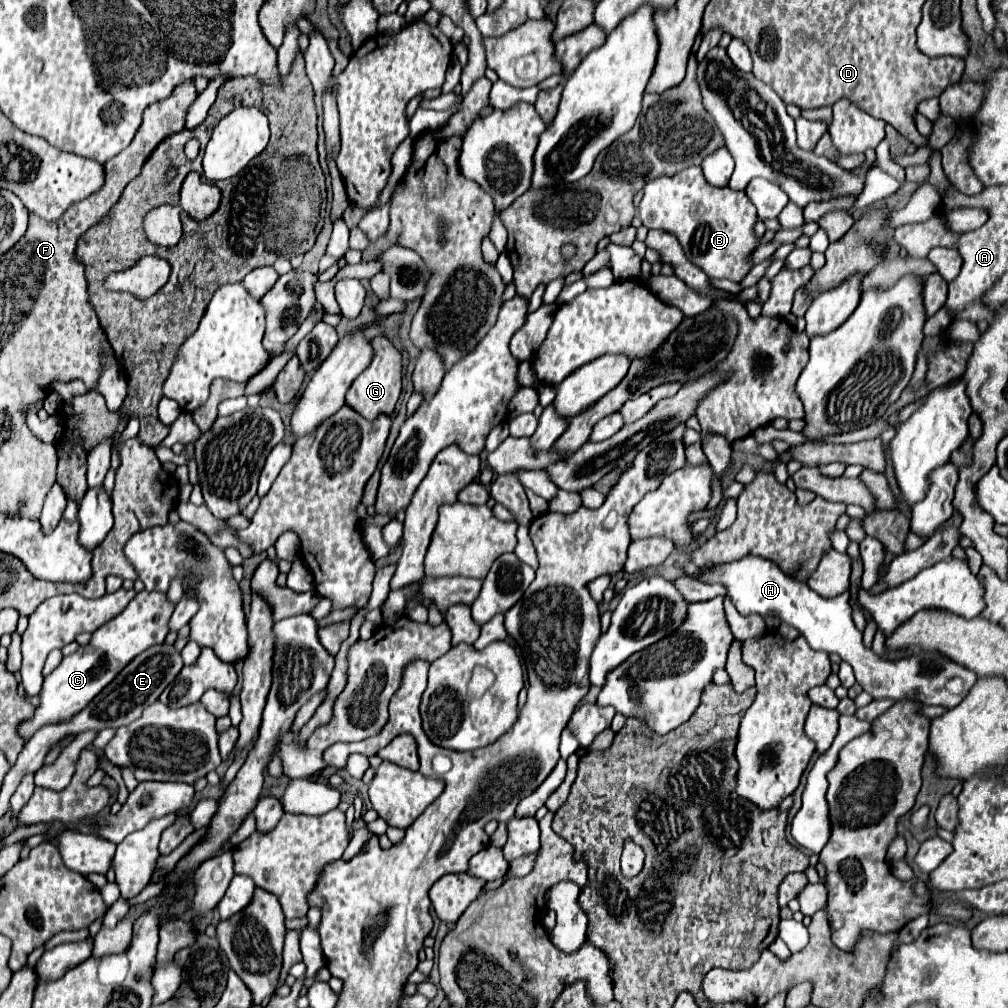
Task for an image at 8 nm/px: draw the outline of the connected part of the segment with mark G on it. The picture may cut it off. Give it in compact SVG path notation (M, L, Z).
M380 336L372 340L372 348L374 348L374 360L372 360L370 368L366 368L352 382L352 386L346 394L346 406L356 410L366 420L374 420L380 414L390 416L394 412L396 402L400 398L400 392L402 392L402 356L400 356L400 352L392 346L390 340L380 338Z

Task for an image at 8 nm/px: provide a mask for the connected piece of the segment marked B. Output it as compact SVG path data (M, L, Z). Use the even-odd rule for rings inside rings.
M686 168L680 174L674 176L660 176L656 180L650 180L644 186L644 196L638 204L638 218L648 230L664 230L678 238L682 244L682 250L686 258L696 264L708 278L728 278L736 284L742 282L742 278L752 270L752 252L758 248L760 240L754 234L754 224L758 222L756 208L746 200L744 192L734 192L728 186L726 188L714 188L706 182L702 168Z

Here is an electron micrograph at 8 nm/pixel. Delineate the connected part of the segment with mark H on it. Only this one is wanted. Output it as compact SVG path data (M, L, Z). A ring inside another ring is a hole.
M746 556L738 562L714 566L712 570L700 570L702 580L706 584L720 582L728 588L728 596L734 602L736 610L742 616L750 614L776 614L782 622L794 626L810 644L812 650L822 652L836 652L844 662L854 668L856 682L874 698L892 698L892 700L914 700L926 706L944 706L954 708L962 702L968 690L976 684L976 674L948 656L930 650L930 652L916 652L908 658L900 660L884 660L876 656L872 650L866 650L862 644L862 632L852 622L852 610L848 604L848 592L836 598L822 598L818 596L806 582L786 576L774 562L768 562L758 556ZM952 678L962 680L962 692L952 694L946 690L946 682Z

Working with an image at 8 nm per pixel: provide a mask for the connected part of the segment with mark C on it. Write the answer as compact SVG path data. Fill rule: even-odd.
M148 590L138 592L122 614L118 614L114 620L106 622L98 632L94 632L86 646L80 646L74 654L66 656L60 662L60 666L44 680L44 688L40 694L40 708L36 708L34 720L28 720L20 726L22 736L30 740L30 736L40 726L68 720L82 708L86 708L88 702L96 694L100 694L100 690L104 690L126 664L130 664L146 648L164 642L174 608L176 606L168 602L166 594L162 592L148 592Z

